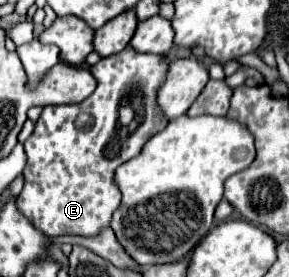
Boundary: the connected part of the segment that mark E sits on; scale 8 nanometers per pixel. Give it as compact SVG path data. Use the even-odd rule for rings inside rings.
M127 45L123 51L103 57L99 63L95 63L89 71L97 79L97 89L91 97L77 105L49 105L43 107L41 117L35 123L33 135L25 141L25 187L17 197L17 207L25 217L29 217L43 233L51 237L59 235L97 235L103 227L109 225L113 211L121 203L121 193L113 185L113 171L123 165L125 161L139 155L141 147L149 137L159 133L169 121L163 117L161 109L157 107L157 91L165 81L169 63L161 55L151 53L139 53L131 45ZM129 105L135 111L135 117L131 121L129 131L121 131L119 127L119 107Z

